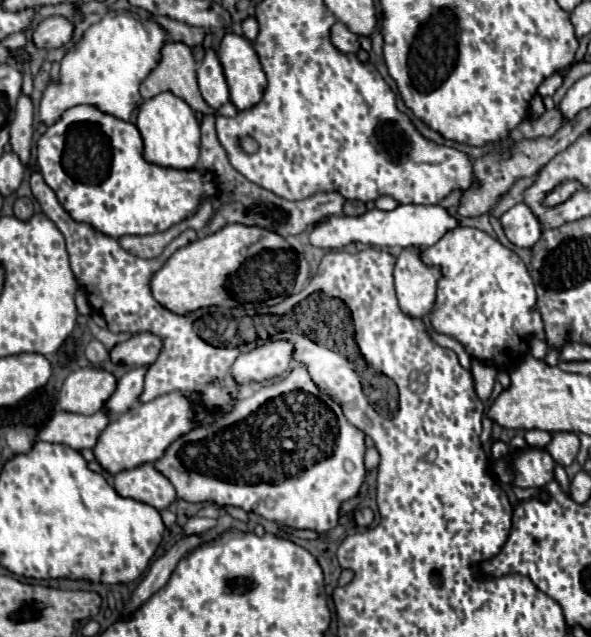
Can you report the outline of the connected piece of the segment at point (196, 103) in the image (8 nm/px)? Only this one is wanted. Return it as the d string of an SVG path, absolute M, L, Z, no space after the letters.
M166 41L162 47L162 59L158 67L150 71L150 75L140 85L142 99L150 99L162 91L172 91L182 97L194 111L204 115L214 113L214 109L202 99L196 83L196 61L192 57L192 49L184 43Z

